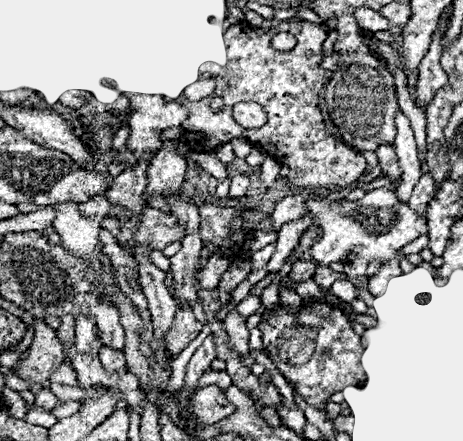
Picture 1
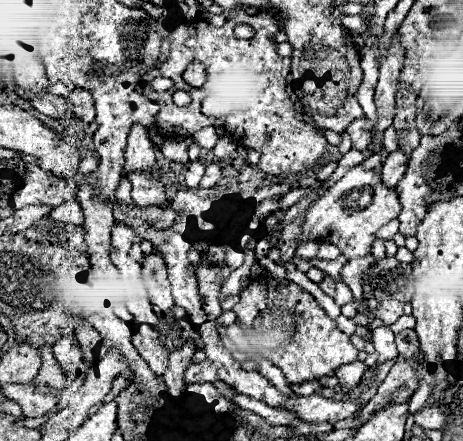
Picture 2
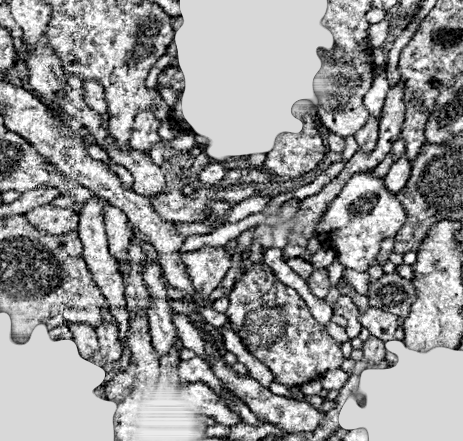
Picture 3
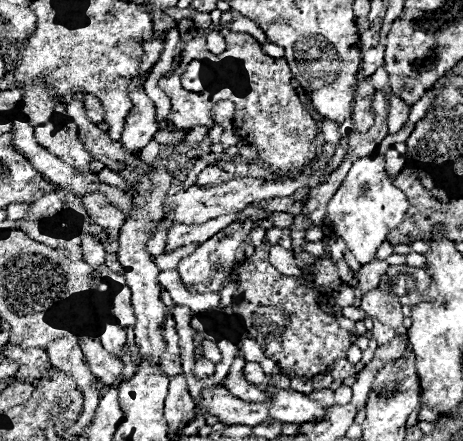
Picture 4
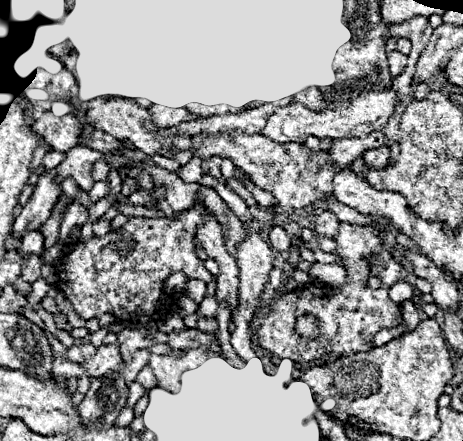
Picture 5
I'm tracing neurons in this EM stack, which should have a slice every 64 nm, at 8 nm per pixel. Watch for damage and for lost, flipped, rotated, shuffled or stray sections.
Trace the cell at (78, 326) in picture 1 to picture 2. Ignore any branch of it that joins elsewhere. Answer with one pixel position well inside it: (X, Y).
(68, 355)

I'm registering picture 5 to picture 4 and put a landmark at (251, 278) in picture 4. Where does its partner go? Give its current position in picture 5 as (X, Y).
(168, 246)

